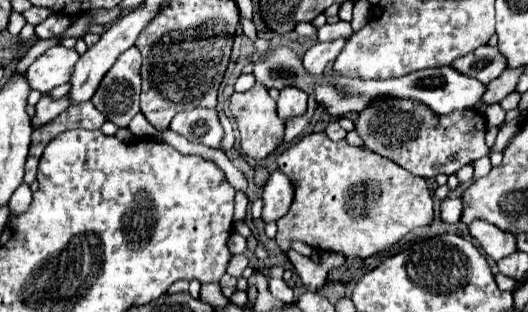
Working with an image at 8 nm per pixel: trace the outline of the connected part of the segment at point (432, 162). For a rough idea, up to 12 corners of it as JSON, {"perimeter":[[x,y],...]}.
{"perimeter":[[410,99],[358,115],[366,149],[418,177],[490,153],[474,109]]}

